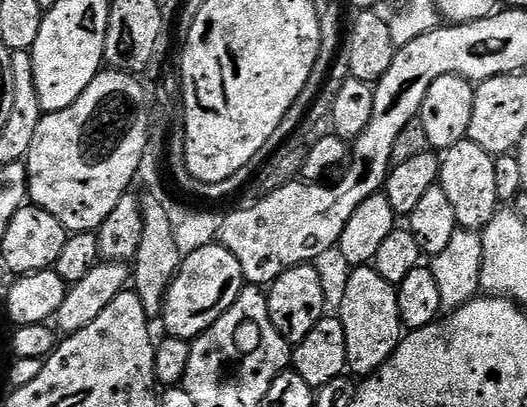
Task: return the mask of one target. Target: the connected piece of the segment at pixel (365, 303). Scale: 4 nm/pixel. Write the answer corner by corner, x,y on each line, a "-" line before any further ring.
373,266
350,269
338,317
345,326
347,366
356,377
366,378
376,372
393,355
403,339
405,329
399,317
398,297
396,285
385,282
385,278
381,278

